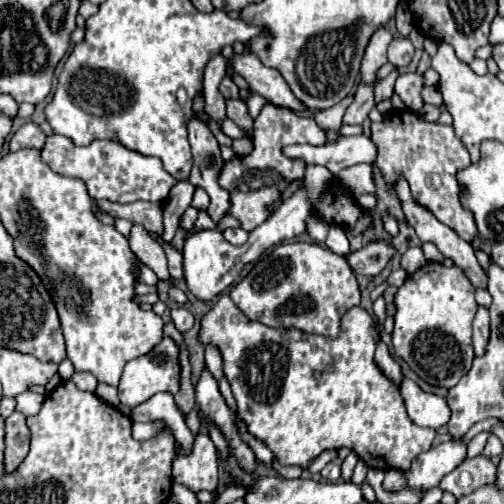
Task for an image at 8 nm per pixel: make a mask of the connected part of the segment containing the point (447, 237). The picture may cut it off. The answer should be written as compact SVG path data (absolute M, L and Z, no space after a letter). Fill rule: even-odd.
M398 181L398 185L396 185L394 189L396 189L396 195L398 195L400 203L402 203L404 215L406 215L406 219L408 219L408 223L414 227L416 235L420 237L420 241L422 241L422 243L434 243L434 245L440 249L440 253L442 253L444 257L450 257L450 259L464 271L464 275L470 279L470 283L472 283L474 287L486 289L486 287L488 287L488 275L486 275L486 271L480 267L480 263L478 263L478 259L476 259L476 255L474 255L472 245L466 243L464 239L460 239L452 229L448 229L448 225L444 225L444 223L440 223L436 217L432 217L432 213L428 213L422 205L416 205L416 201L412 201L412 195L410 195L410 189L408 189L406 181Z

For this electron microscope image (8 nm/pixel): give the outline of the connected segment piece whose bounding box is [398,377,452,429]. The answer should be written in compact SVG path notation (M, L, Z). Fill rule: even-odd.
M404 377L400 381L400 393L404 397L406 409L410 419L420 425L420 427L430 427L430 429L440 429L450 421L450 407L444 397L432 395L422 391L412 379Z

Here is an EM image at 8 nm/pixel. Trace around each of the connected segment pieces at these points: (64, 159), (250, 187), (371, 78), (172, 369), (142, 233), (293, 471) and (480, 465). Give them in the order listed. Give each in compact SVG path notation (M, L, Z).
M52 135L46 139L42 149L42 161L50 165L56 173L66 177L78 177L86 183L92 199L108 199L108 201L164 201L170 189L178 183L168 171L164 171L160 159L144 157L136 151L126 149L116 141L94 141L92 145L78 147L68 137Z
M266 103L260 115L254 119L254 133L252 143L254 151L246 157L234 157L224 165L224 173L220 173L220 185L232 193L232 217L242 223L242 229L252 231L262 225L272 215L272 203L276 203L282 191L292 183L304 177L306 163L302 159L288 159L282 153L284 145L294 143L310 143L320 145L326 141L326 133L316 125L312 117L300 117L286 107L276 107Z
M380 27L380 29L372 35L372 39L370 39L368 47L366 47L364 59L362 59L362 69L360 69L362 83L366 83L366 85L374 85L374 83L376 83L376 79L378 79L378 77L376 77L378 69L380 69L384 63L388 63L388 59L386 59L386 49L388 49L390 41L392 41L392 33L388 33L384 27Z
M164 335L164 339L146 355L132 359L122 373L120 385L118 385L118 397L122 405L136 407L144 401L148 401L156 393L176 393L180 389L180 359L178 359L178 345L172 341L172 337Z
M138 223L132 225L128 241L130 241L132 251L140 257L140 261L144 265L148 265L158 275L158 279L164 279L164 281L170 279L168 265L166 265L166 253L162 249L162 245L142 225L138 225Z
M273 458L273 469L285 479L296 479L302 474L302 469L298 466L282 466L276 458Z
M478 455L466 459L452 473L444 475L438 487L442 491L452 493L454 497L464 497L484 485L494 485L494 483L496 483L496 463L492 459L486 459L484 455Z

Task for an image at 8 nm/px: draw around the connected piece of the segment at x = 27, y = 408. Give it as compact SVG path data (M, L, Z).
M24 391L16 397L18 405L16 405L16 411L24 413L24 415L36 415L40 411L40 395L38 393L32 393L32 391Z

